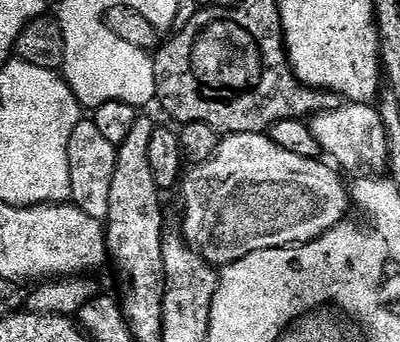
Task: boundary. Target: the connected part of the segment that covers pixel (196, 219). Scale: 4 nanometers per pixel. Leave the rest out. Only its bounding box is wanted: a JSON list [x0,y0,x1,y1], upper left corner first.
[181,132,350,266]

